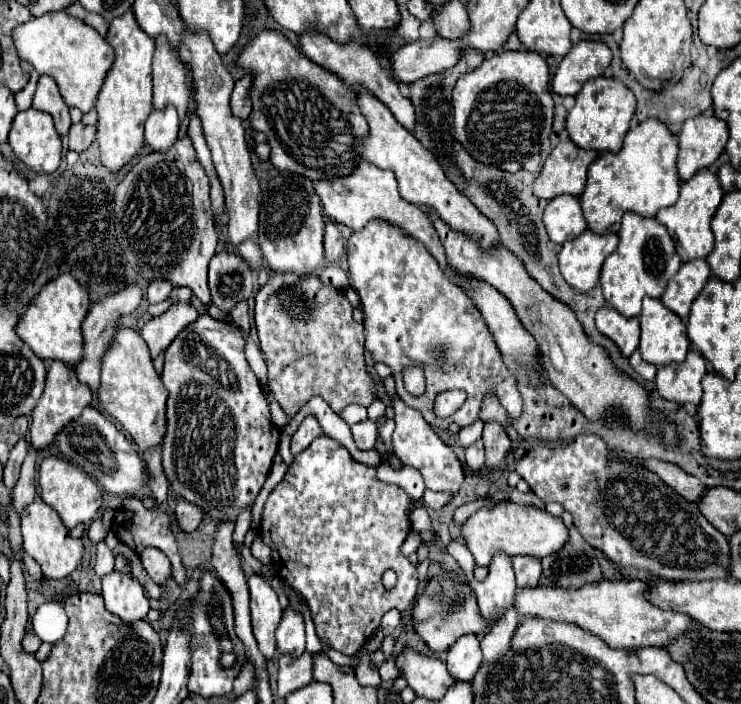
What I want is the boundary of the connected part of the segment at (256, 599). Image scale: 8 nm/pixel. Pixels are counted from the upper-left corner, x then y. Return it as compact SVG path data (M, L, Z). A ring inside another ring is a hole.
M252 574L248 578L248 588L250 588L252 630L254 630L258 648L266 658L272 658L272 654L276 650L274 632L282 618L282 608L280 608L278 596L272 590L272 586L258 574Z

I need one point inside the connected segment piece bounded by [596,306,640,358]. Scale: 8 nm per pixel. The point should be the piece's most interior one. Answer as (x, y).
(623, 331)

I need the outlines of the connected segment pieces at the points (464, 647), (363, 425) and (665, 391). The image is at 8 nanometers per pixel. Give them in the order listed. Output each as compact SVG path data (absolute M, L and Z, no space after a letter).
M474 634L462 636L450 650L446 658L448 672L458 682L470 682L474 672L478 672L482 664L482 652L480 642Z
M362 420L362 422L354 424L352 436L354 436L354 442L360 450L370 450L376 444L376 438L378 438L376 422L374 420Z
M690 350L684 362L666 364L658 368L656 390L662 398L672 400L676 404L698 406L702 398L700 380L706 372L706 360L698 352Z

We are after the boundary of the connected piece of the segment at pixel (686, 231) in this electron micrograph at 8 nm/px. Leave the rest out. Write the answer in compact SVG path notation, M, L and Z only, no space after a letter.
M700 170L698 174L694 174L688 182L684 182L680 186L680 198L674 206L662 208L656 214L656 220L666 226L666 230L670 232L674 244L676 244L676 252L682 258L682 262L690 262L696 258L706 258L710 254L710 250L714 248L714 234L710 228L710 220L716 212L716 208L720 206L724 192L722 188L718 188L718 176L710 170Z

